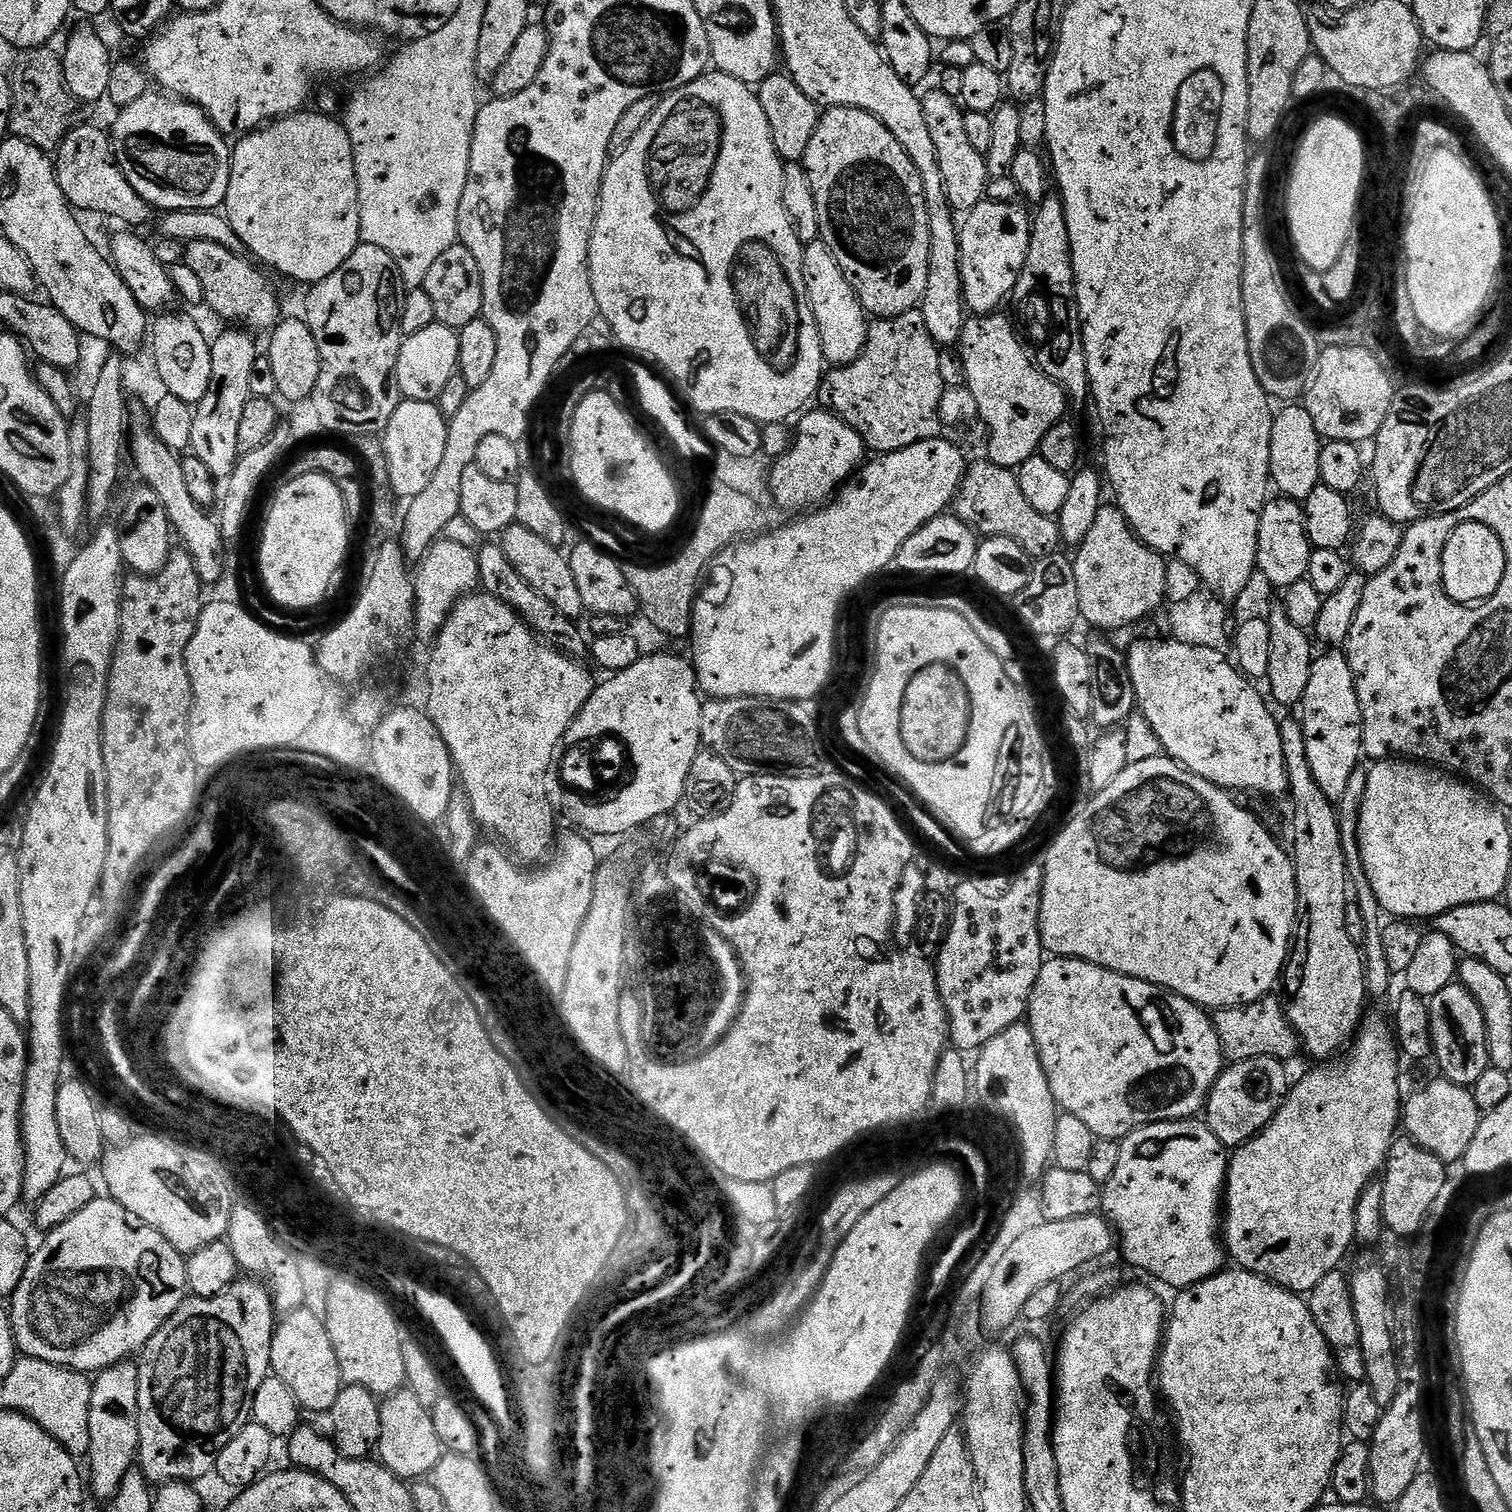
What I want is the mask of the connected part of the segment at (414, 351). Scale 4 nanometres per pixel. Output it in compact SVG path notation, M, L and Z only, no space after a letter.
M434 322L426 330L418 330L418 334L413 336L404 336L401 341L395 349L392 365L391 379L395 391L397 388L404 400L436 402L449 387L452 370L458 366L460 339L457 329Z

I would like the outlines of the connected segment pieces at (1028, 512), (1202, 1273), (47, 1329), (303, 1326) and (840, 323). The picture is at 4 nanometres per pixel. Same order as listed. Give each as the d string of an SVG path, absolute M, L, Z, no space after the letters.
M986 460L967 469L953 501L952 512L956 519L981 537L1001 537L1014 542L1022 540L1023 553L1036 556L1032 558L1045 557L1042 555L1052 551L1060 542L1059 523L1053 517L1033 511L1026 504L1020 492L1019 477L1011 469L1000 468Z
M1175 1123L1151 1124L1145 1128L1134 1130L1130 1135L1123 1137L1119 1141L1115 1164L1112 1173L1107 1182L1102 1185L1102 1195L1099 1197L1099 1207L1102 1209L1103 1215L1106 1217L1107 1223L1114 1229L1115 1235L1118 1237L1118 1248L1120 1244L1120 1252L1133 1264L1136 1268L1141 1268L1144 1272L1149 1272L1156 1280L1161 1280L1164 1284L1169 1284L1175 1290L1183 1290L1185 1288L1193 1288L1195 1284L1200 1284L1204 1280L1209 1280L1211 1276L1216 1275L1225 1267L1226 1258L1222 1253L1221 1243L1218 1241L1218 1215L1220 1212L1220 1201L1222 1198L1222 1176L1216 1173L1214 1165L1208 1161L1208 1152L1195 1140L1192 1136L1180 1136L1180 1132Z
M97 1198L43 1237L40 1249L29 1255L22 1282L10 1298L12 1309L6 1313L21 1357L99 1374L143 1352L150 1338L185 1303L185 1265L175 1260L152 1229L128 1223L132 1222L122 1205L111 1198Z
M301 1306L287 1313L284 1321L275 1325L272 1333L272 1345L270 1346L270 1372L275 1379L290 1390L290 1394L296 1399L297 1405L305 1413L320 1412L327 1414L334 1406L342 1387L340 1363L336 1358L336 1352L332 1349L332 1343L325 1331L325 1321L320 1321L308 1306Z
M818 238L807 246L804 252L803 277L811 281L812 297L808 300L812 308L815 325L823 325L823 331L818 335L825 358L836 366L847 366L860 356L868 337L870 327L866 314L859 304L855 292L849 286L848 280L842 275L836 260L828 252L828 247Z

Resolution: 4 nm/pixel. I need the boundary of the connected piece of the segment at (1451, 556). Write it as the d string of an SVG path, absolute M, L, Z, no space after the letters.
M1471 522L1460 524L1448 535L1448 540L1443 544L1438 552L1438 580L1442 585L1442 591L1445 596L1454 604L1467 604L1475 606L1481 600L1488 600L1498 590L1502 582L1504 573L1504 551L1498 542L1496 535L1481 524Z

